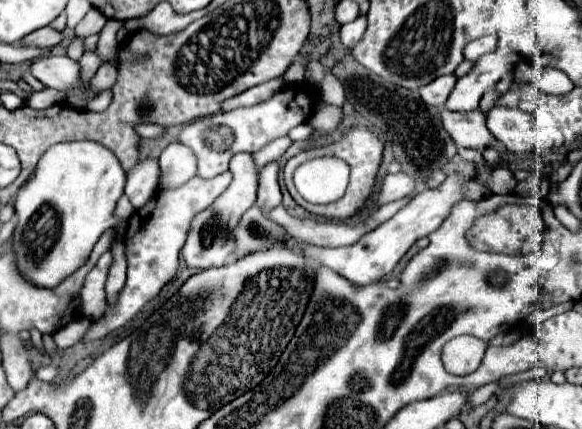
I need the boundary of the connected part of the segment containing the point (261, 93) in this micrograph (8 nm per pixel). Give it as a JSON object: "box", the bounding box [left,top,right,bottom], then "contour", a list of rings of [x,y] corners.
{"box":[223,81,271,111],"contour":[[[271,81],[261,83],[257,87],[251,87],[239,95],[235,95],[233,99],[227,99],[223,103],[223,111],[235,109],[235,107],[247,107],[247,105],[257,105],[259,101],[267,101],[267,97],[271,95]]]}

